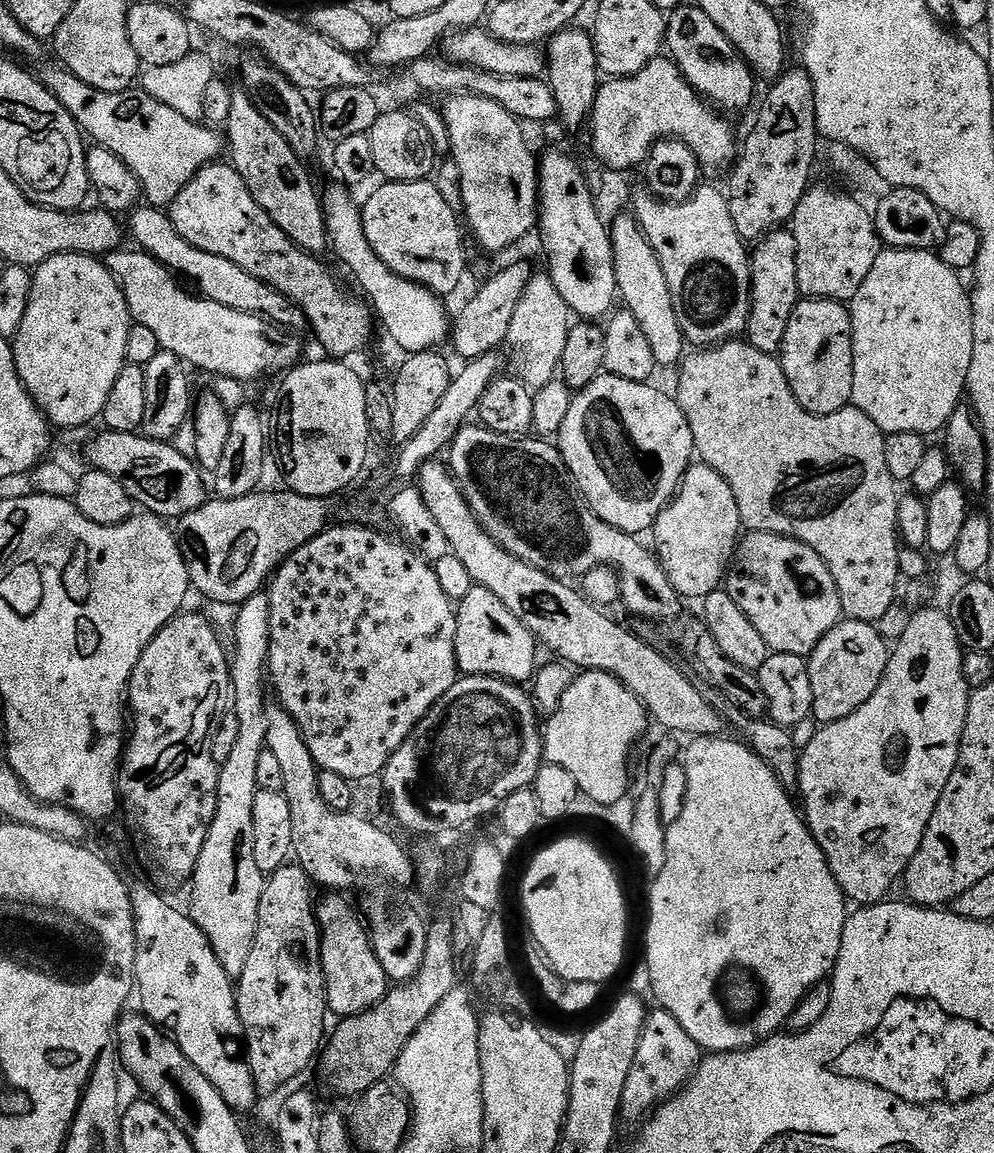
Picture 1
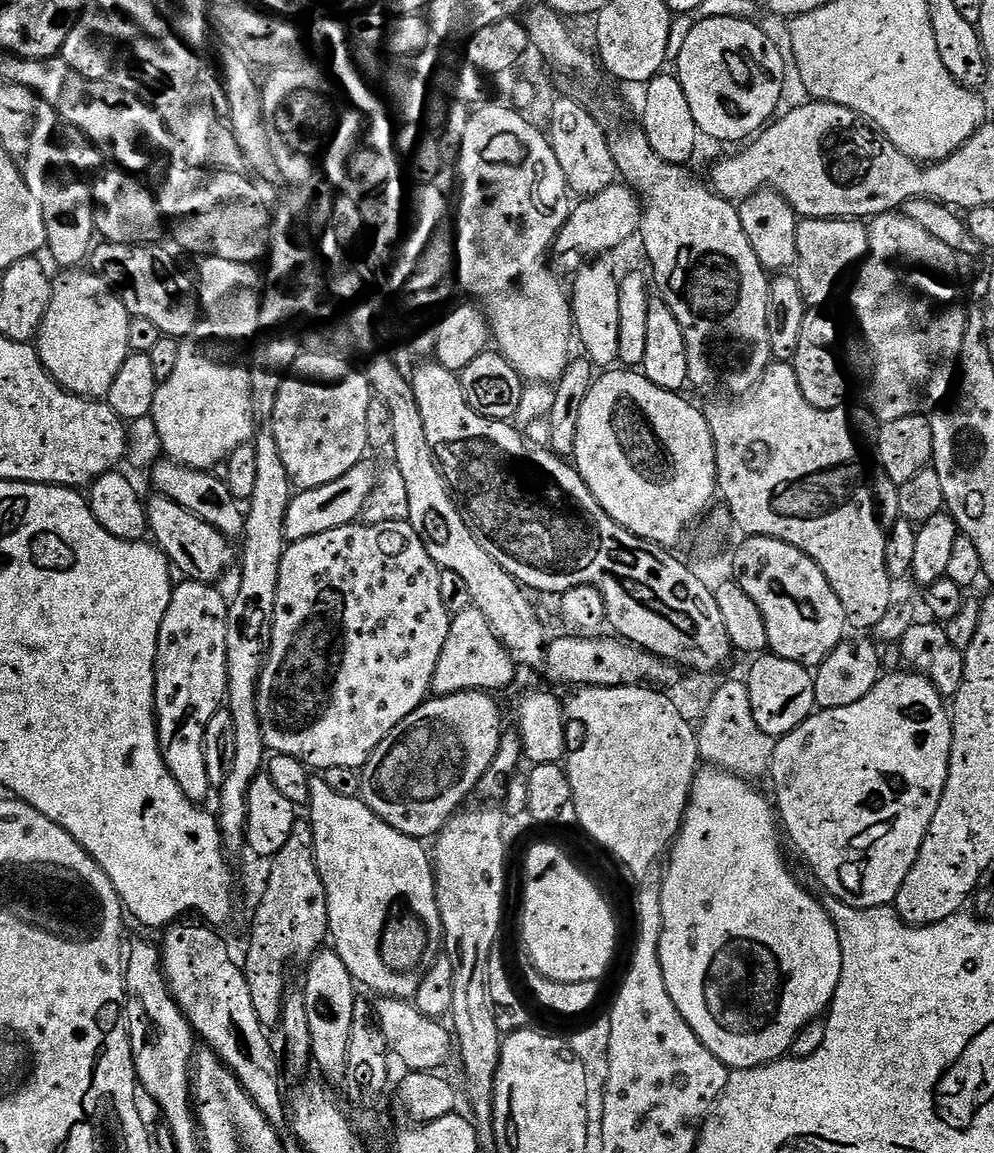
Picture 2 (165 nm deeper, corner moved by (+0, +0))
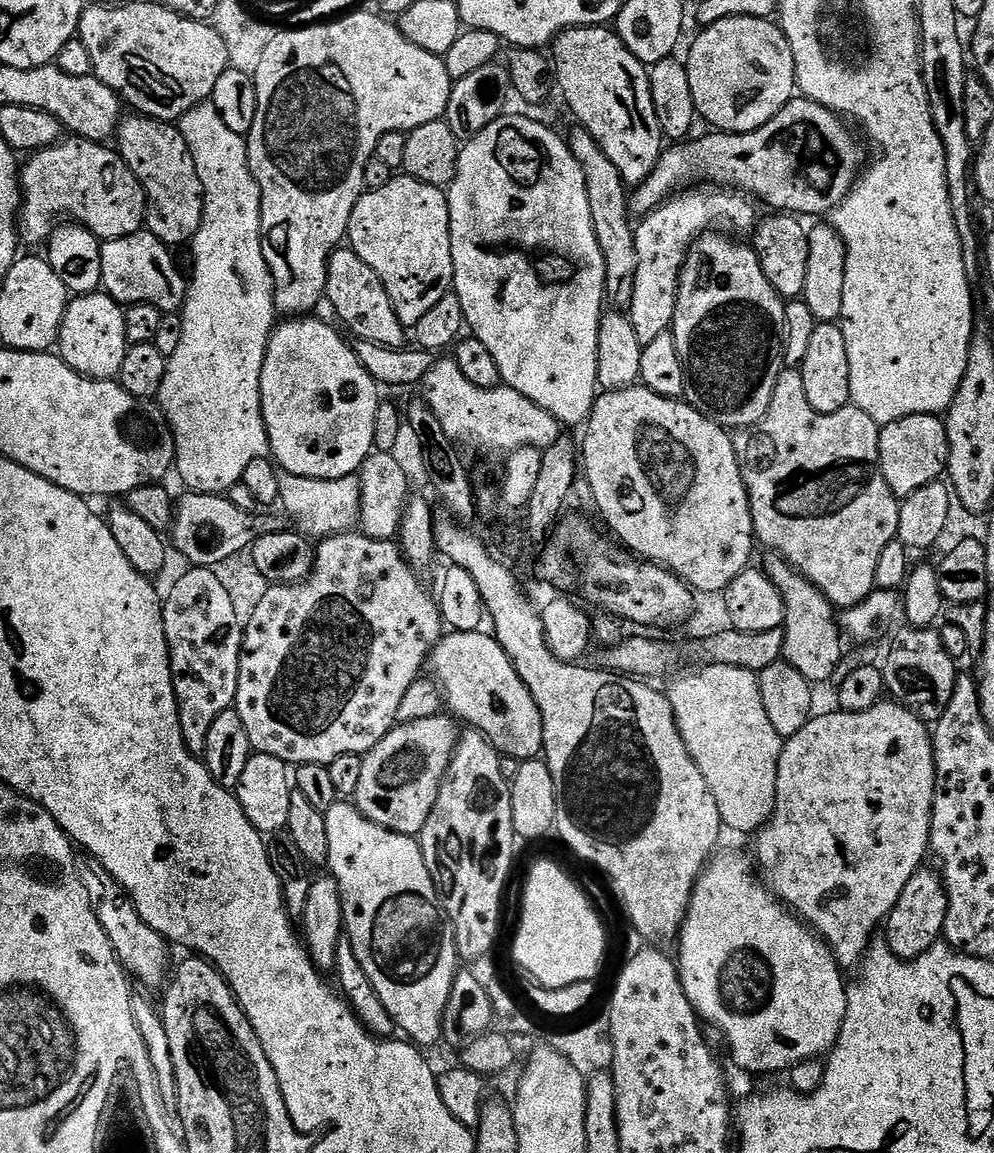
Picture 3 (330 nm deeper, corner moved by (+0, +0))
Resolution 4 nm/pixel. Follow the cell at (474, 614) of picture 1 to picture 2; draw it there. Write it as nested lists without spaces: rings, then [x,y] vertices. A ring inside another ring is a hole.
[[[473,606],[452,617],[446,646],[442,646],[442,658],[438,658],[438,666],[434,670],[432,692],[437,696],[449,696],[455,692],[496,694],[499,688],[508,688],[515,682],[516,671],[516,661],[494,634],[490,622],[486,622],[486,614]]]

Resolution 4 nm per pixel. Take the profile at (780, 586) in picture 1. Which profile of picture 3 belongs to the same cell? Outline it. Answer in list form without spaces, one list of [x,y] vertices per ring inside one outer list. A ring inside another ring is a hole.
[[[768,558],[772,560],[768,560],[766,562],[763,561],[762,567],[765,572],[769,576],[769,578],[774,581],[780,588],[781,592],[784,594],[784,605],[786,606],[786,618],[784,619],[784,654],[782,657],[783,663],[789,664],[790,666],[794,666],[794,670],[798,670],[798,674],[802,674],[802,678],[806,678],[808,683],[813,686],[819,686],[820,683],[825,680],[825,682],[831,681],[832,675],[834,674],[834,666],[838,666],[838,662],[840,661],[842,655],[842,647],[840,648],[840,640],[842,641],[842,633],[840,631],[840,626],[838,623],[838,612],[837,609],[832,607],[832,603],[829,602],[828,599],[824,597],[822,594],[822,590],[818,590],[815,588],[810,581],[807,580],[800,572],[797,572],[796,569],[790,567],[785,560],[781,560],[779,558]]]

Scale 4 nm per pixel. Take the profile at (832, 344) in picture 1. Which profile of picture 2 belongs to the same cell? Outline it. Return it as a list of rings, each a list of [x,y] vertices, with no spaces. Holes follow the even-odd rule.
[[[824,310],[805,311],[798,350],[790,362],[796,369],[798,386],[802,386],[806,402],[822,410],[841,407],[848,396],[848,376],[844,373],[844,360],[840,357],[840,328],[835,318],[826,313]]]

